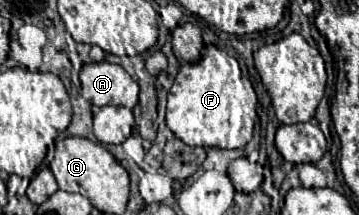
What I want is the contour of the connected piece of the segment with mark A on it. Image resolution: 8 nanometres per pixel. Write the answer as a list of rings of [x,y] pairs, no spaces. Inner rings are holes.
[[[89,63],[81,69],[81,95],[97,107],[123,105],[133,109],[139,99],[139,85],[115,63]]]

